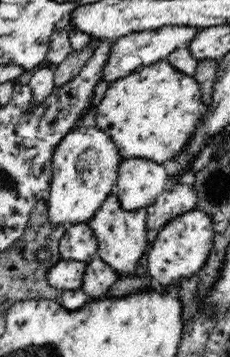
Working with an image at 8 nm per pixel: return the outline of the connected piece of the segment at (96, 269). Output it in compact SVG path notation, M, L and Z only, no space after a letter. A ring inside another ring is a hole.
M95 256L86 263L86 272L82 282L82 290L89 300L109 298L110 288L120 278L103 259Z

